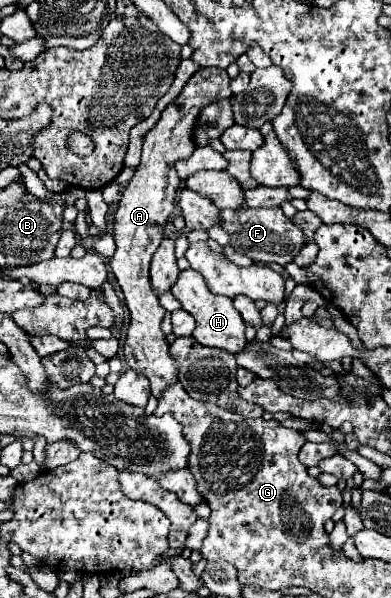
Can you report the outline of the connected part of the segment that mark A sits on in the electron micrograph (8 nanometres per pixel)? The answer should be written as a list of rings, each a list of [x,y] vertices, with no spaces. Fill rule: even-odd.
[[[205,67],[199,69],[187,81],[179,97],[161,111],[157,125],[145,133],[141,163],[133,179],[129,181],[127,189],[123,191],[123,197],[115,213],[113,237],[117,249],[109,259],[109,267],[123,289],[125,305],[129,307],[131,313],[131,325],[127,329],[123,353],[129,367],[143,373],[151,381],[151,393],[157,399],[161,397],[161,391],[169,387],[169,383],[177,383],[179,379],[177,379],[177,361],[173,359],[169,351],[169,343],[161,331],[161,321],[167,311],[161,307],[159,297],[153,291],[153,285],[149,283],[149,263],[165,235],[167,219],[175,211],[175,199],[177,199],[177,189],[181,179],[173,169],[173,165],[177,159],[187,159],[195,149],[193,123],[197,123],[197,113],[201,113],[201,109],[207,107],[209,103],[215,103],[225,97],[231,97],[227,71],[221,71],[217,67]],[[165,165],[169,165],[169,169],[165,169]]]

